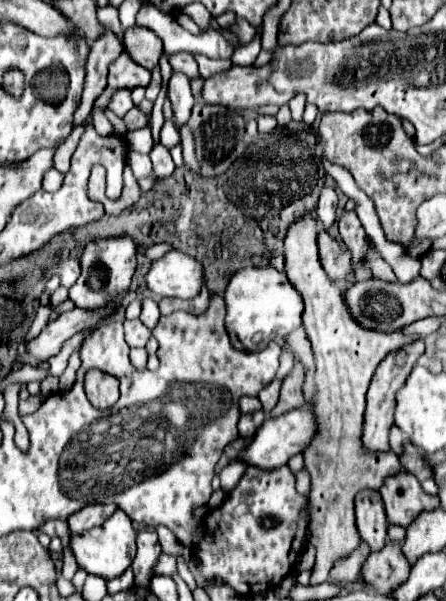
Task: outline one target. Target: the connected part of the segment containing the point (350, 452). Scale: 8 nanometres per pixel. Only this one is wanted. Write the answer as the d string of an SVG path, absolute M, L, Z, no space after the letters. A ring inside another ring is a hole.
M315 212L305 214L301 220L289 224L287 234L285 234L285 274L289 276L291 284L299 290L305 302L305 312L303 312L303 324L309 336L309 342L315 352L315 362L317 362L317 396L311 402L313 412L317 416L319 424L319 434L311 442L311 448L307 448L305 454L305 468L311 474L311 544L317 548L317 560L315 568L311 572L311 584L321 584L329 578L329 570L335 560L347 556L359 546L359 532L355 528L355 512L353 512L353 498L359 490L370 488L379 490L383 480L391 474L397 474L403 470L399 464L399 458L393 452L363 452L363 444L359 444L359 432L363 432L363 408L365 408L365 394L369 388L369 382L373 378L375 368L379 362L393 350L401 348L403 344L409 344L417 340L417 336L405 336L401 332L377 332L371 328L363 328L357 320L351 320L351 312L347 312L347 302L343 300L341 290L329 280L325 274L321 262L319 262L319 248L317 248L317 224L319 220L315 218Z

